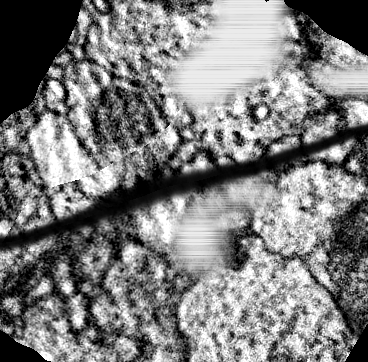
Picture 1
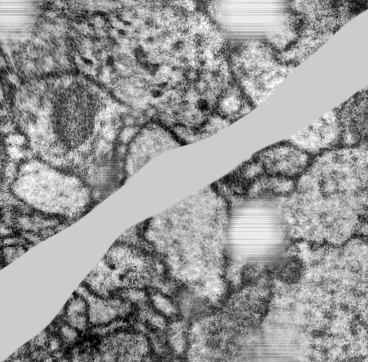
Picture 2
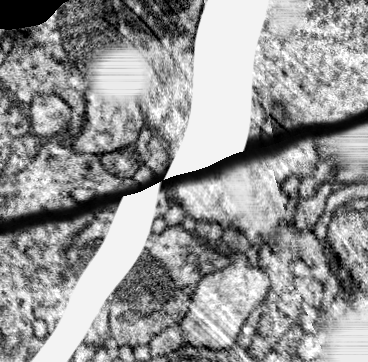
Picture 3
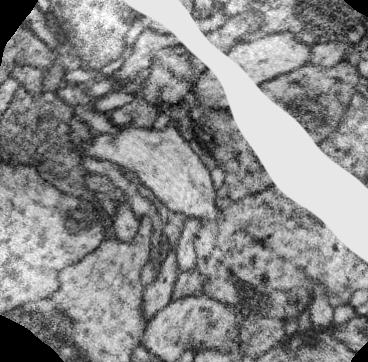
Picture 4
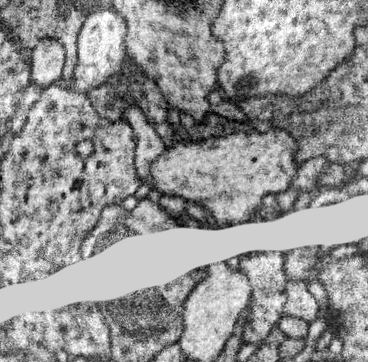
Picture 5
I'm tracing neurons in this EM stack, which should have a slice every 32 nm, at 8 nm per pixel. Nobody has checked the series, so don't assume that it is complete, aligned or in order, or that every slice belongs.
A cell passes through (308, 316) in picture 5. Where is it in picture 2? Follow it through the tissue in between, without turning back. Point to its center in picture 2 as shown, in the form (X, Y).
(98, 311)

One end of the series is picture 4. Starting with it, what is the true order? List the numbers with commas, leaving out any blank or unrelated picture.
4, 2, 1, 3, 5

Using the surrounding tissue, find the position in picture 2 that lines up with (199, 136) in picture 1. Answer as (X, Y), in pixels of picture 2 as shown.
(140, 115)

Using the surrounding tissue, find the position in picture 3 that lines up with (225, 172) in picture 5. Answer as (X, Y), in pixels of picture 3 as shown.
(263, 180)

